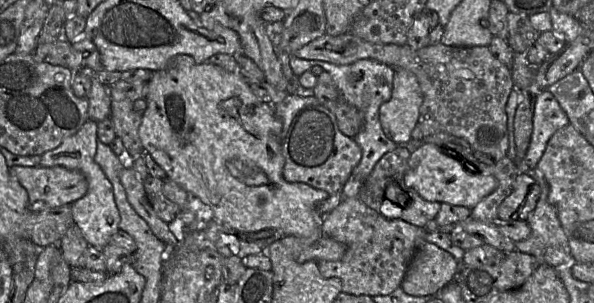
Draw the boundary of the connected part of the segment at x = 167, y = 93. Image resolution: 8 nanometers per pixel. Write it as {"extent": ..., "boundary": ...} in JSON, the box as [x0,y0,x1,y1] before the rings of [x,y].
{"extent":[139,55,346,263],"boundary":[[[177,55],[166,69],[153,73],[147,82],[145,100],[147,108],[142,113],[139,127],[145,152],[165,170],[167,178],[209,206],[214,218],[239,233],[272,228],[285,236],[309,239],[310,246],[300,252],[298,263],[342,259],[346,245],[325,236],[322,231],[323,215],[319,213],[318,205],[328,198],[328,193],[305,183],[284,179],[282,121],[275,115],[275,104],[266,103],[256,96],[240,71],[228,72],[208,62],[197,64],[192,56]]]}

